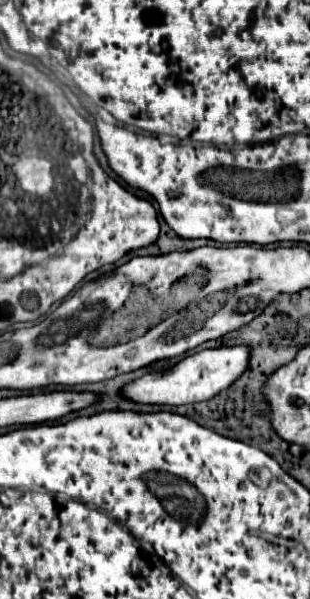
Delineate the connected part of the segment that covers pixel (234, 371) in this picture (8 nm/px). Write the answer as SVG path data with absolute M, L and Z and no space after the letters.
M223 346L215 350L201 350L193 356L183 358L179 364L165 372L149 372L137 380L131 380L121 388L121 396L125 400L137 402L137 404L161 404L161 406L181 406L181 404L193 404L201 400L209 400L217 396L223 388L233 384L249 364L249 348L247 346Z

